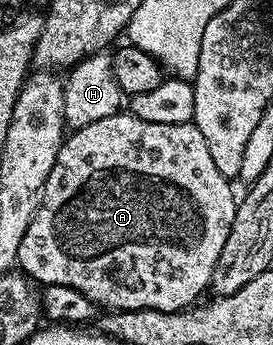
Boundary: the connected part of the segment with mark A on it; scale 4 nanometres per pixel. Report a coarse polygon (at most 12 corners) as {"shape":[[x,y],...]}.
{"shape":[[195,123],[73,130],[17,266],[203,298],[238,208]]}

